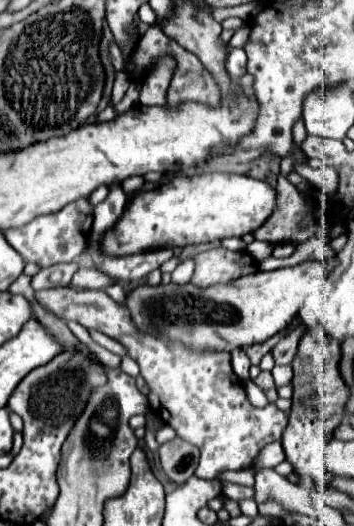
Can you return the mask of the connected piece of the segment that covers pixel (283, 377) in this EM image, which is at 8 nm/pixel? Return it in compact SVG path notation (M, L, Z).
M274 366L271 374L273 378L275 378L275 384L277 384L277 386L289 384L294 376L293 368L291 368L291 366Z

